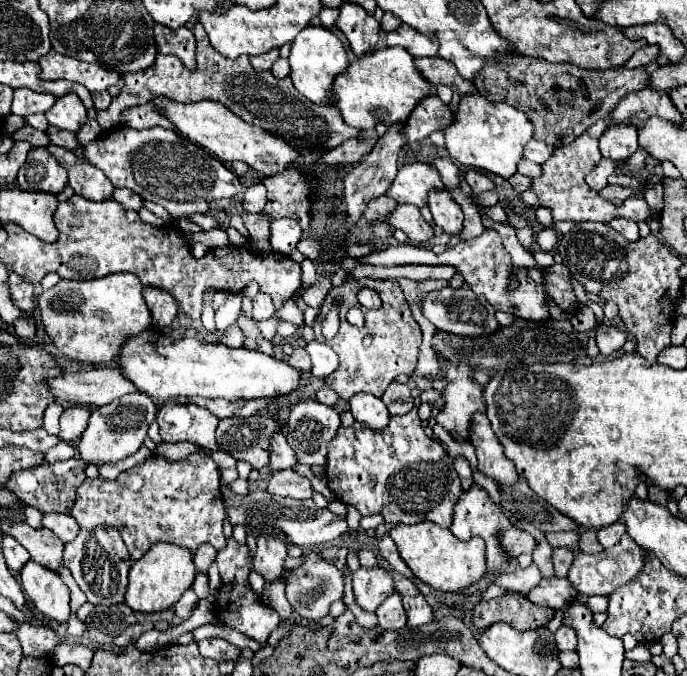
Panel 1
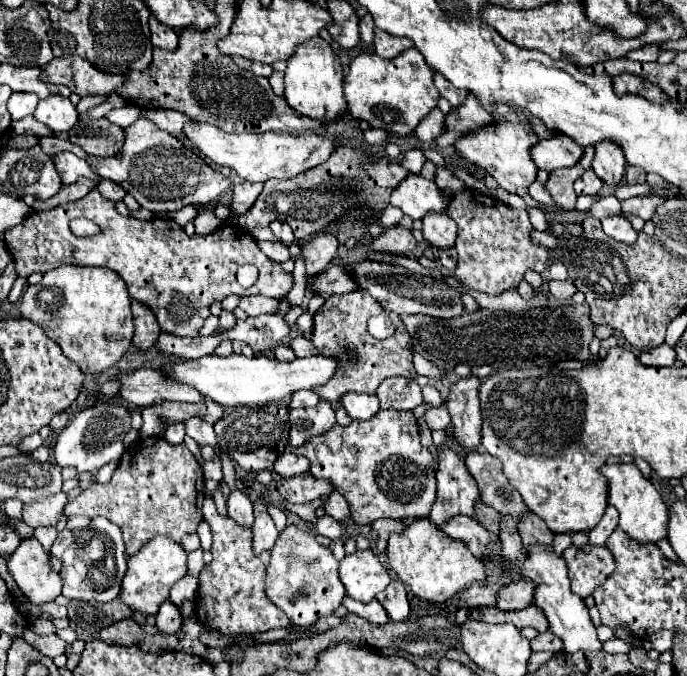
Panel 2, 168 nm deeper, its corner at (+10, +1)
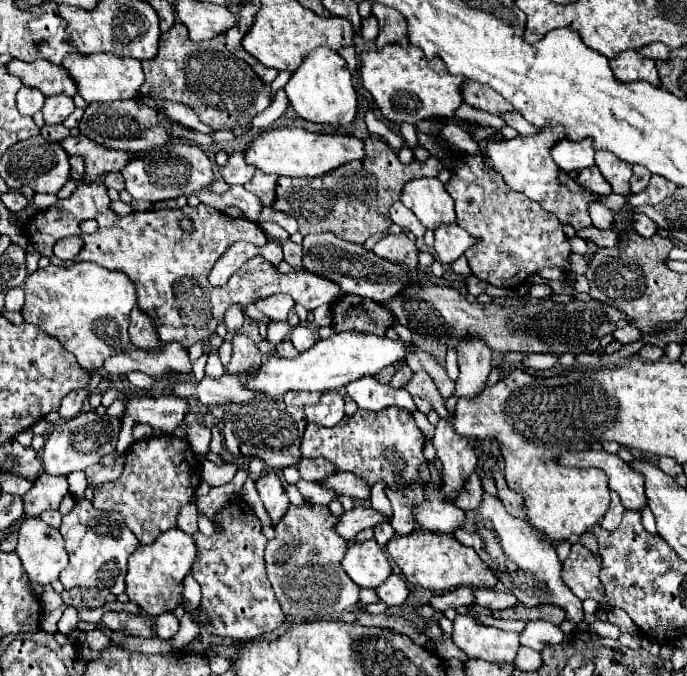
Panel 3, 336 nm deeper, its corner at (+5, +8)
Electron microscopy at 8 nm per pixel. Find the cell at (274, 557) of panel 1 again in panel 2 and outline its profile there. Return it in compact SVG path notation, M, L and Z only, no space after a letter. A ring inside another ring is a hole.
M259 498L253 506L255 506L255 522L253 522L253 550L257 552L257 556L263 550L271 550L275 540L277 540L277 528L267 512L267 498Z

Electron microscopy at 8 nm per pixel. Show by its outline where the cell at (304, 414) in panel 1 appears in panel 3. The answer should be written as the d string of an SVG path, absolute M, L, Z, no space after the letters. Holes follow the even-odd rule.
M338 391L322 393L322 403L304 407L306 419L322 427L334 427L344 417L344 399Z

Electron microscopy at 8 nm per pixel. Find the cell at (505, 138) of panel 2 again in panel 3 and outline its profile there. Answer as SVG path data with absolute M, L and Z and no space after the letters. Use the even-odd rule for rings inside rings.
M546 125L540 127L536 135L518 135L514 139L498 139L486 143L486 155L492 161L492 167L508 181L508 187L528 195L532 201L538 201L542 209L556 215L562 223L572 223L574 229L590 227L588 203L594 199L592 191L572 193L568 191L558 179L558 165L554 165L550 157L550 145L564 139L564 129L560 125Z

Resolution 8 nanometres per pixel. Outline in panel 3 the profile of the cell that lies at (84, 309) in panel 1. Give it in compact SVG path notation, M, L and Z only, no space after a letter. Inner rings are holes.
M92 261L74 263L70 267L48 265L46 269L28 275L24 291L24 321L38 325L48 335L54 335L70 353L76 355L84 369L98 371L106 359L130 347L128 325L130 311L136 307L136 289L124 273L106 269Z

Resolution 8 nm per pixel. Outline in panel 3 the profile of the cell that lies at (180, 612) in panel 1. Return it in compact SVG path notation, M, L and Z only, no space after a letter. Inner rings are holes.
M162 613L158 619L156 619L156 635L160 639L170 639L176 635L180 627L180 621L174 613Z

